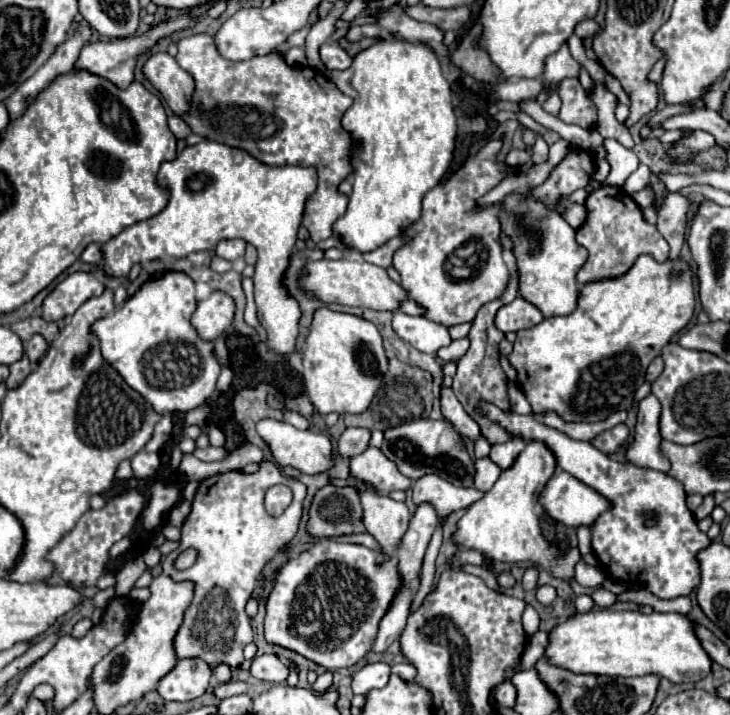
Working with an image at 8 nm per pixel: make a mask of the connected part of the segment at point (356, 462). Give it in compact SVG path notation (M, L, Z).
M368 447L350 459L350 477L366 483L378 493L390 493L396 489L406 491L412 485L408 477L396 471L396 465L392 461L384 459L384 453L378 447Z

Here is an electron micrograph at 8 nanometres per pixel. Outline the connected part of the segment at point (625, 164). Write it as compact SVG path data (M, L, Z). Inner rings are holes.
M606 139L602 147L606 149L606 161L612 167L606 183L612 187L622 187L626 177L638 169L638 157L632 151L628 151L626 147L622 147L618 141Z

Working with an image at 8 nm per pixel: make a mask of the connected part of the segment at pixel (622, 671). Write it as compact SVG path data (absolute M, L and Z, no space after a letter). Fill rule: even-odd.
M594 609L576 613L564 623L548 631L548 647L544 657L550 665L572 673L608 675L608 677L640 677L660 675L672 683L694 683L710 673L712 659L694 635L692 623L682 613L640 613Z

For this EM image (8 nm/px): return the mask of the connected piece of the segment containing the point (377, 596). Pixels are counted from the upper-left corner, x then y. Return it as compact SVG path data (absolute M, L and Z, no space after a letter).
M322 539L314 547L302 551L298 557L284 563L278 571L270 597L266 601L266 617L264 617L264 637L272 645L280 645L290 649L316 665L326 667L328 671L336 671L340 667L352 667L358 663L372 647L372 639L376 637L376 623L380 615L392 603L392 595L396 587L400 587L400 573L396 571L396 557L384 559L380 563L380 555L364 545L352 543L336 543L332 539Z

